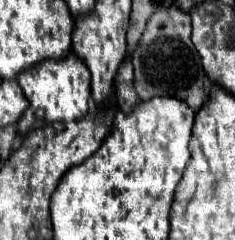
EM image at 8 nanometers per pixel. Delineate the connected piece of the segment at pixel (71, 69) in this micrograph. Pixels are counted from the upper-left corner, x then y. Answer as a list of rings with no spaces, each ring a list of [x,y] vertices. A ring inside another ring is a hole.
[[[73,51],[69,57],[57,59],[57,63],[41,63],[41,67],[25,71],[25,75],[17,75],[17,81],[29,99],[29,109],[17,123],[21,137],[35,127],[45,127],[53,121],[75,121],[89,111],[89,69],[77,59],[77,55],[73,55]]]

